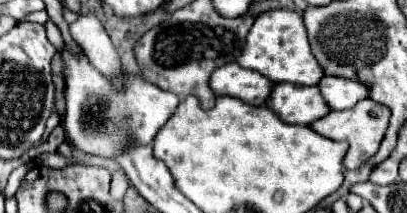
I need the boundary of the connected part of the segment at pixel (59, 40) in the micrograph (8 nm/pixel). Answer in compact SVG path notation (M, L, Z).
M51 19L45 23L45 29L47 29L47 37L51 39L51 43L53 43L57 49L61 49L61 47L63 47L63 37L61 37L61 31L59 31L59 29L55 29L53 25L55 25L55 23L53 23Z

